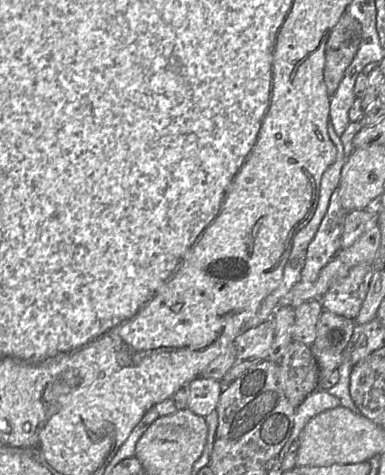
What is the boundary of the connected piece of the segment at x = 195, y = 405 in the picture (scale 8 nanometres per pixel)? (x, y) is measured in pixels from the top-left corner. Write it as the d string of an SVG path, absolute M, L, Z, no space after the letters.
M197 377L188 384L188 406L193 413L207 416L216 409L222 385L219 380Z

